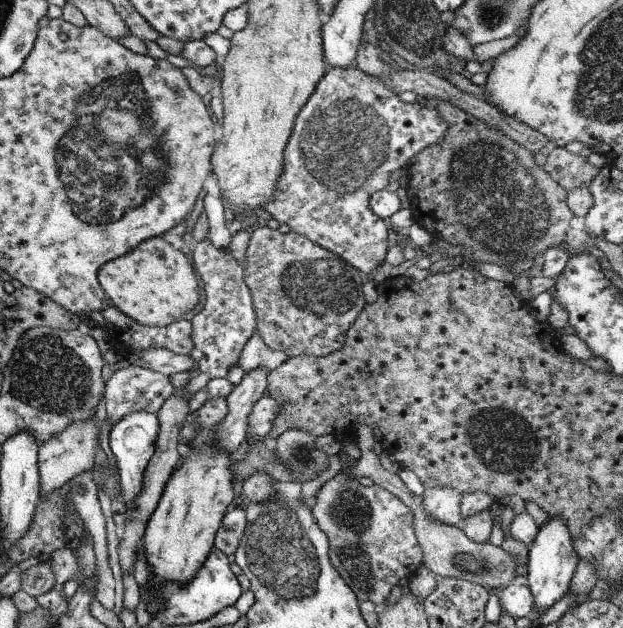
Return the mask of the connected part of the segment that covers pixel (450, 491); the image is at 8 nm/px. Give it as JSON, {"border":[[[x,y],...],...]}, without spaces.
{"border":[[[450,486],[425,488],[423,509],[436,519],[451,526],[459,526],[462,521],[461,499],[463,495]]]}

